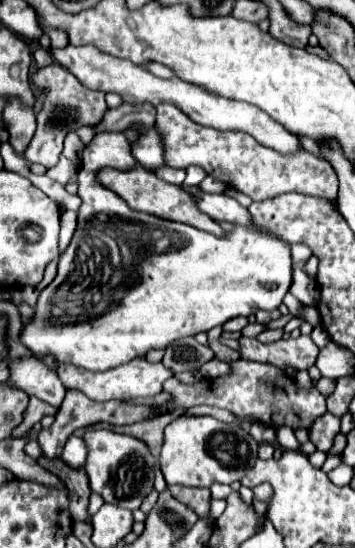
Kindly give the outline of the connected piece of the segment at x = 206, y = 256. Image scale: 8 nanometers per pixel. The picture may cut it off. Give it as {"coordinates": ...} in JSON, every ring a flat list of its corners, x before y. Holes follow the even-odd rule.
{"coordinates":[[100,133,86,145,82,169,78,171,78,195,82,207,78,211,76,233,68,249,60,255,54,281,40,293,34,319,20,335,22,345,34,355,52,355,60,363,74,363,88,371,106,371,124,365,150,349,166,349,180,337,198,335,224,325,234,317,250,317,258,309,274,311,288,293,292,285,290,245,254,227,238,225,224,237,216,237,184,223,160,219,158,223,172,229,176,239,170,241,170,237,166,237,168,241,156,241,156,249,152,251,152,247,148,247,152,243,144,243,144,227,150,229,154,215,128,209,116,193,96,183,96,173,102,167,130,169,134,165,136,161,130,153,130,143,122,133],[104,267,114,267,114,275,104,275]]}

